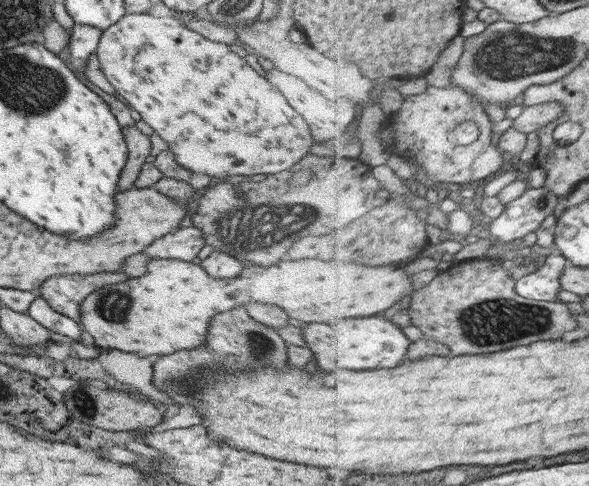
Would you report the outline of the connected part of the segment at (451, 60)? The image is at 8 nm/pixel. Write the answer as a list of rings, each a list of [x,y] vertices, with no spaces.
[[[461,34],[449,41],[446,52],[441,52],[437,62],[424,74],[429,87],[445,88],[452,84],[452,74],[464,53],[465,41]]]

